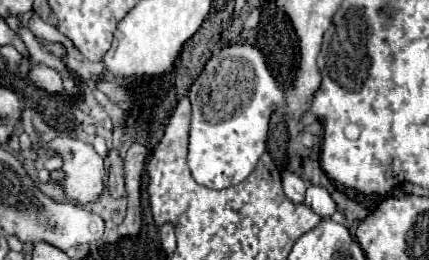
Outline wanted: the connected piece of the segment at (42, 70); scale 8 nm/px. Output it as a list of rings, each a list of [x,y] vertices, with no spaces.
[[[31,61],[31,71],[29,71],[29,79],[45,89],[47,93],[53,93],[53,95],[59,95],[63,91],[63,81],[61,81],[61,75],[51,69],[51,67],[45,67],[45,65],[37,65]]]

